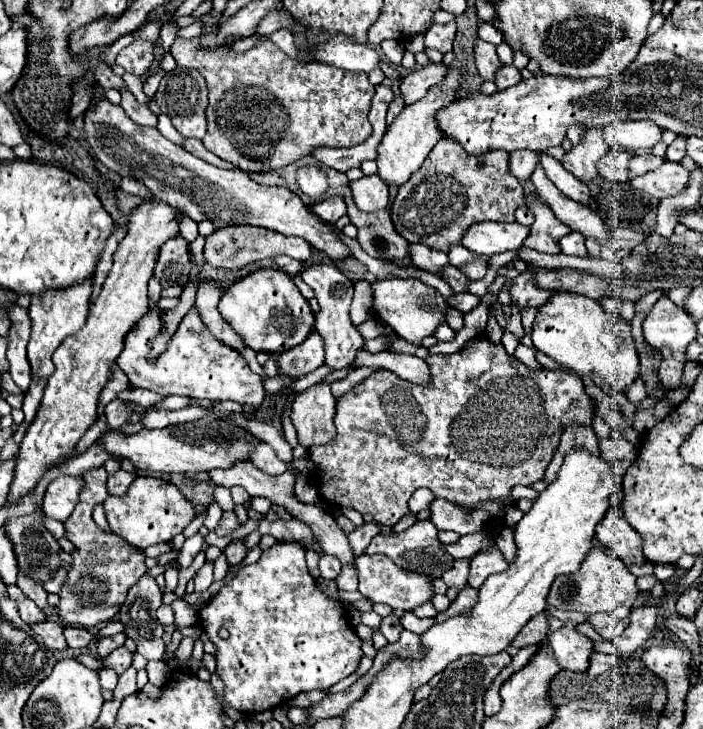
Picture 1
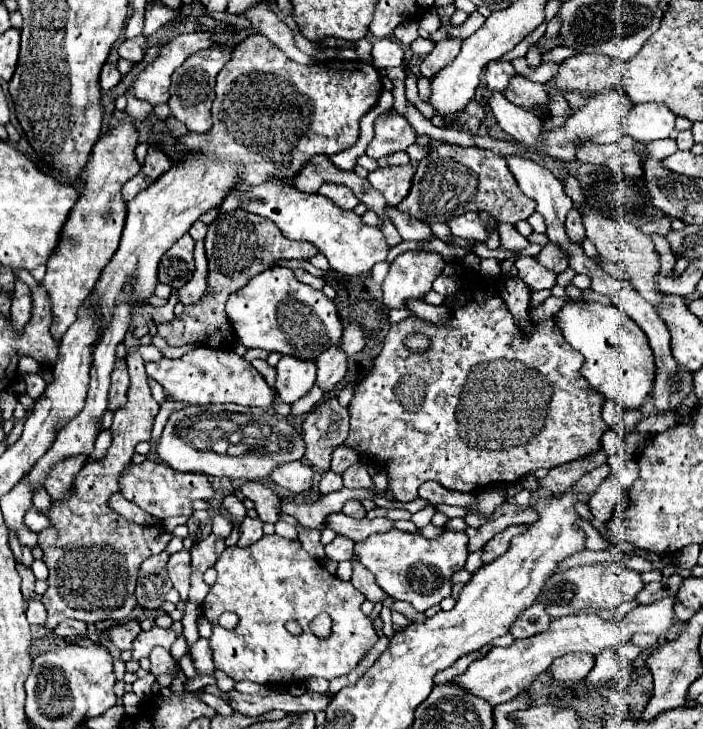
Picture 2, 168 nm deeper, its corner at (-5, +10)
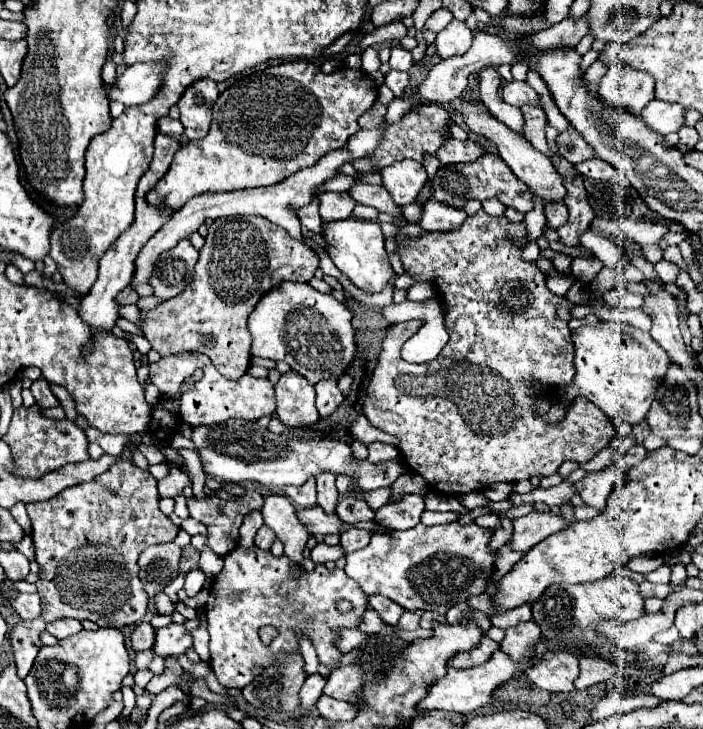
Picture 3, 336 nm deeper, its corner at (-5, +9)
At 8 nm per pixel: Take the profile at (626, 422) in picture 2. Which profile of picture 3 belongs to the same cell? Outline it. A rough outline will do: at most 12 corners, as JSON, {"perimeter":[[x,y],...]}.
{"perimeter":[[616,434],[610,446],[618,456],[626,454],[636,442],[632,436]]}

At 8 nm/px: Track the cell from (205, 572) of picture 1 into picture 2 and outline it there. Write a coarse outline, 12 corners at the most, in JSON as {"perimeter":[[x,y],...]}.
{"perimeter":[[214,533],[192,549],[189,600],[201,606],[209,589],[203,575],[226,549]]}

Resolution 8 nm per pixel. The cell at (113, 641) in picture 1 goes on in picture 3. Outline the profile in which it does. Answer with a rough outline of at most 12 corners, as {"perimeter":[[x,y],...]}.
{"perimeter":[[150,622],[138,624],[130,636],[132,650],[148,650],[154,642]]}

